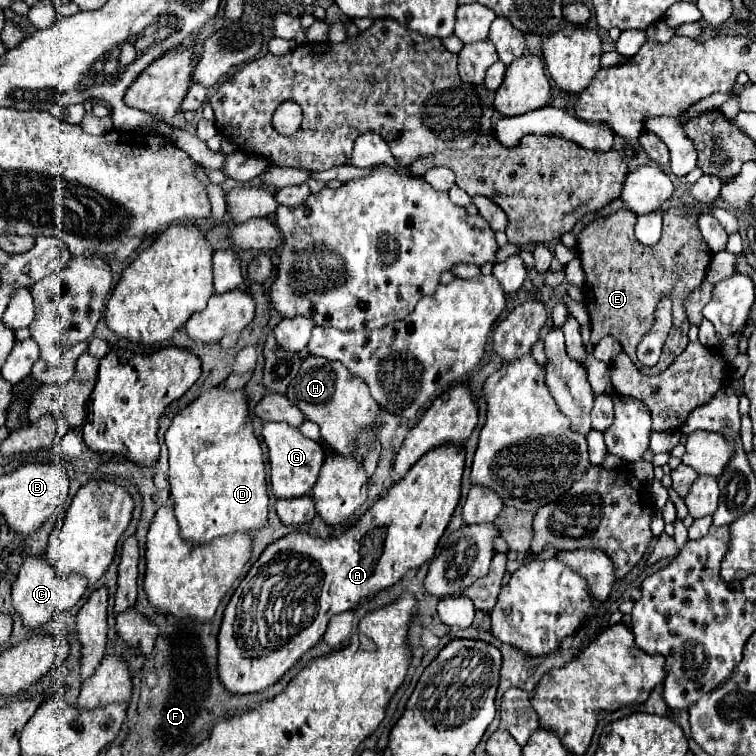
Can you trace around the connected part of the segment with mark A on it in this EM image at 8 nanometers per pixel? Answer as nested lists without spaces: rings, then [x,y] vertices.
[[[461,446],[433,448],[347,532],[333,538],[291,532],[269,544],[233,592],[223,614],[219,632],[223,686],[233,694],[269,688],[321,640],[335,614],[355,608],[361,598],[393,586],[407,570],[431,560],[459,504],[463,468]]]

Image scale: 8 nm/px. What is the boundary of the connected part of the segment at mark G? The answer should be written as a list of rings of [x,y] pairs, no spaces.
[[[265,424],[263,426],[263,438],[269,448],[269,460],[271,460],[271,486],[277,498],[297,498],[311,492],[311,488],[317,482],[319,470],[325,462],[325,448],[319,440],[311,440],[303,436],[297,428],[291,428],[289,424]]]

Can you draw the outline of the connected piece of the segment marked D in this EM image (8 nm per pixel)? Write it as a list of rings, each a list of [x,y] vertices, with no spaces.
[[[213,386],[201,390],[199,396],[181,408],[165,432],[169,448],[169,482],[175,506],[175,516],[181,536],[191,542],[211,542],[213,538],[233,532],[257,532],[267,522],[267,482],[263,466],[263,450],[253,432],[249,416],[249,394],[245,390],[227,390]]]

